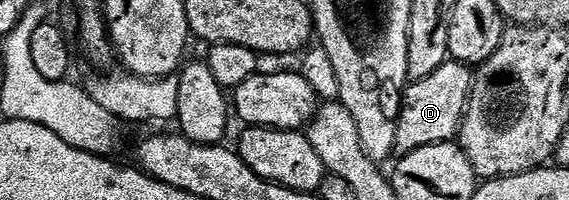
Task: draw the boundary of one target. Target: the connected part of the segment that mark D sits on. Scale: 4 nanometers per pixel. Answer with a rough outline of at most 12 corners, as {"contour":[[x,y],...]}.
{"contour":[[449,59],[400,101],[396,152],[451,141],[474,72]]}

